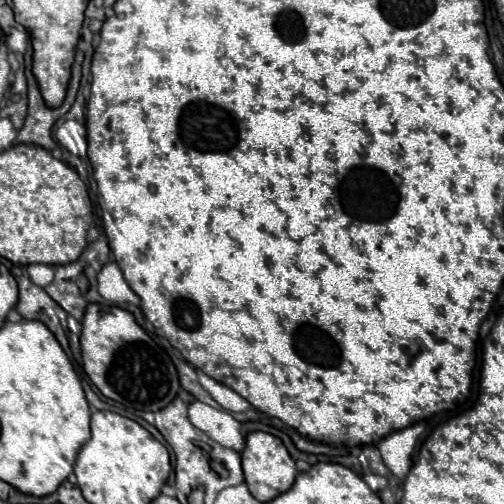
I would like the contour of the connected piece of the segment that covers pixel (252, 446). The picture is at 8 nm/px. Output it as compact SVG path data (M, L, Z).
M254 431L246 437L246 447L242 451L242 471L246 477L248 489L252 491L254 499L258 499L260 503L270 503L272 499L276 499L276 495L282 495L284 491L288 491L288 487L292 487L298 475L294 459L288 455L282 441L262 431Z

